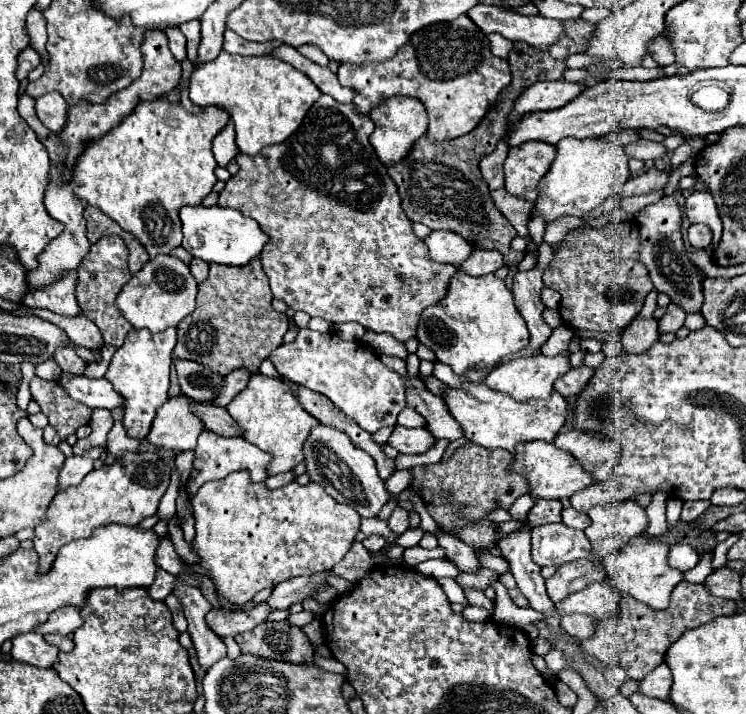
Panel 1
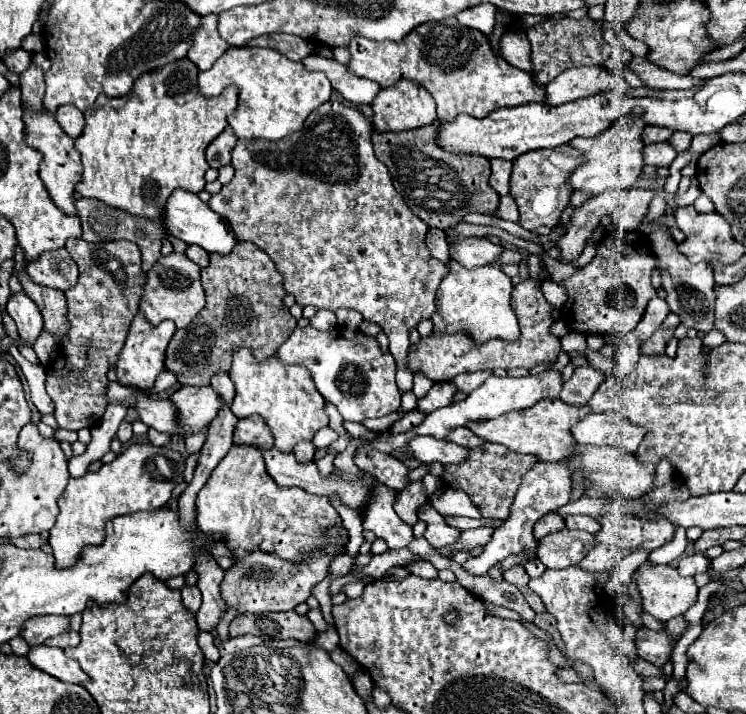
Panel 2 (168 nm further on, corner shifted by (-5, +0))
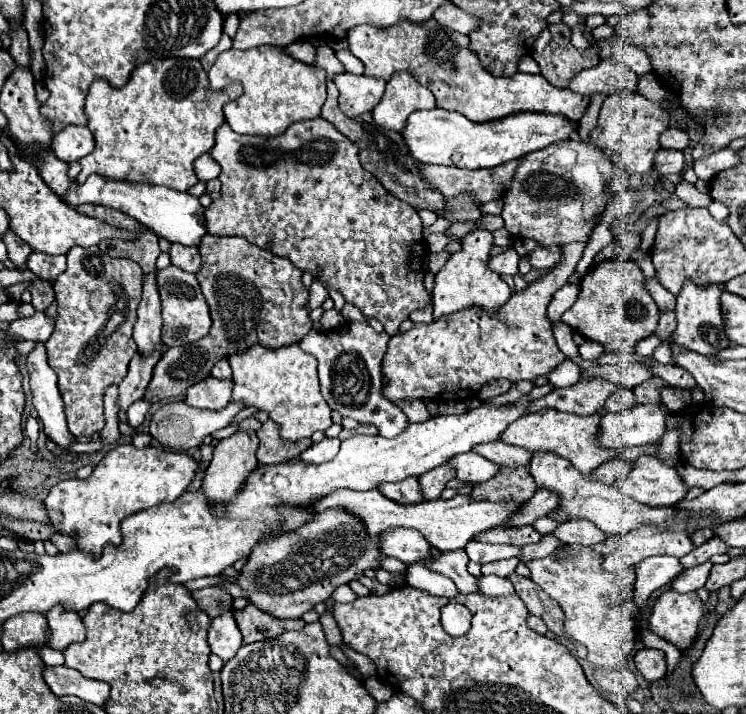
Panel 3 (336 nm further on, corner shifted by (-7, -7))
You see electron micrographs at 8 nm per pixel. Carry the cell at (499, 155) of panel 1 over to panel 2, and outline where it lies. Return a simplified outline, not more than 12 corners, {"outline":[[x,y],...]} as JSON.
{"outline":[[492,160],[490,186],[508,194],[512,162]]}

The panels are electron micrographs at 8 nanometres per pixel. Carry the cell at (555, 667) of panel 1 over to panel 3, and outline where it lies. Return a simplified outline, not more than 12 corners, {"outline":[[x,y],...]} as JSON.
{"outline":[[602,555],[528,563],[594,665],[634,653],[634,567]]}

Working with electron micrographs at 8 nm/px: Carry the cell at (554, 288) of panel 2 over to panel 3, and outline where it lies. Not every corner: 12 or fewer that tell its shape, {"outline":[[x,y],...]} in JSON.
{"outline":[[566,283],[554,293],[548,305],[550,321],[560,315],[576,301],[578,285]]}

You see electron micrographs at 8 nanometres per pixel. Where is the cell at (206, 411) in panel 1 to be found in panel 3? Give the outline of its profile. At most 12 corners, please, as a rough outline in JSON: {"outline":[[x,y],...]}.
{"outline":[[270,419],[258,431],[262,465],[296,459],[310,439],[282,441]]}

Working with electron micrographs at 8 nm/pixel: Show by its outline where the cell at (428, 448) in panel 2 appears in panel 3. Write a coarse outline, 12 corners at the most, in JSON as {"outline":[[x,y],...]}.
{"outline":[[468,451],[448,465],[464,483],[488,481],[498,465]]}

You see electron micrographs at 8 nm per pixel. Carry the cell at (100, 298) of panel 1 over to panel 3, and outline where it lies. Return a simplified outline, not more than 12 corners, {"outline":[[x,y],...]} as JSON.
{"outline":[[72,247],[46,341],[68,431],[104,427],[144,271]]}

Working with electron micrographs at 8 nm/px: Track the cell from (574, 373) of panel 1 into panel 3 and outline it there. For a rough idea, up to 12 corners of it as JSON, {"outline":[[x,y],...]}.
{"outline":[[580,379],[536,399],[528,413],[546,407],[592,415],[616,391],[606,379]]}

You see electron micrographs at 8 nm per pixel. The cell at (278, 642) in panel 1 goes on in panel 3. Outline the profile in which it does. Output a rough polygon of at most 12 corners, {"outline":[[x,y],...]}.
{"outline":[[254,605],[234,611],[244,643],[300,631],[302,619],[276,619]]}

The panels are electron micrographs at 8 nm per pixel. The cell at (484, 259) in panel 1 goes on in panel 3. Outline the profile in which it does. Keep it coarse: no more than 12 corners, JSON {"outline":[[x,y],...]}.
{"outline":[[536,247],[528,261],[548,271],[560,261],[560,247]]}

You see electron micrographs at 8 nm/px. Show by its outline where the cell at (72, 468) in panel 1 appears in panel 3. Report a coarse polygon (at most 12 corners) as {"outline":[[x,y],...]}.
{"outline":[[160,351],[150,357],[136,355],[128,375],[118,385],[118,409],[144,397]]}

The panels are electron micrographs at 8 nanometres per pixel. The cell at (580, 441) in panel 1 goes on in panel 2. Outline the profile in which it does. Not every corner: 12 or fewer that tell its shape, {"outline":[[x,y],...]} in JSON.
{"outline":[[620,412],[590,414],[572,428],[578,444],[636,452],[646,428]]}

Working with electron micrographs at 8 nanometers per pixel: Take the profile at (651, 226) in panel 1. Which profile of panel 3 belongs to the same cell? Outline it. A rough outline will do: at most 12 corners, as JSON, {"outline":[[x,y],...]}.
{"outline":[[684,281],[676,295],[680,347],[728,347],[722,287]]}

